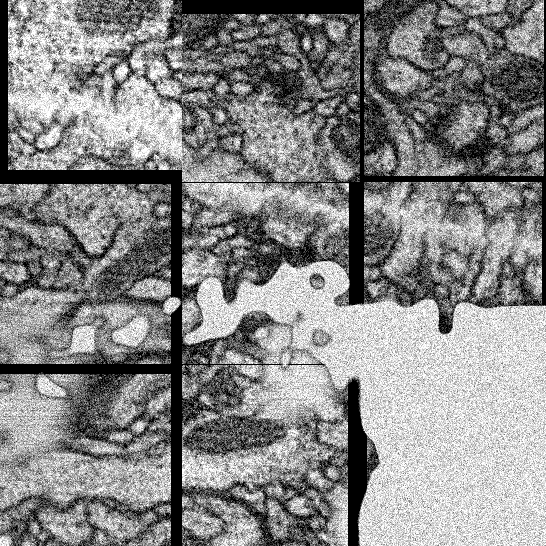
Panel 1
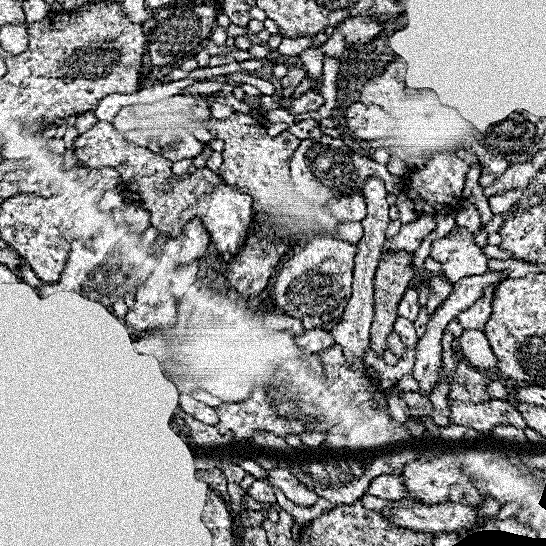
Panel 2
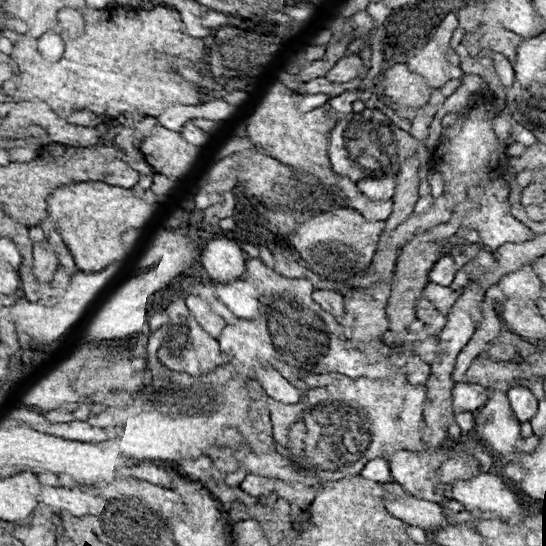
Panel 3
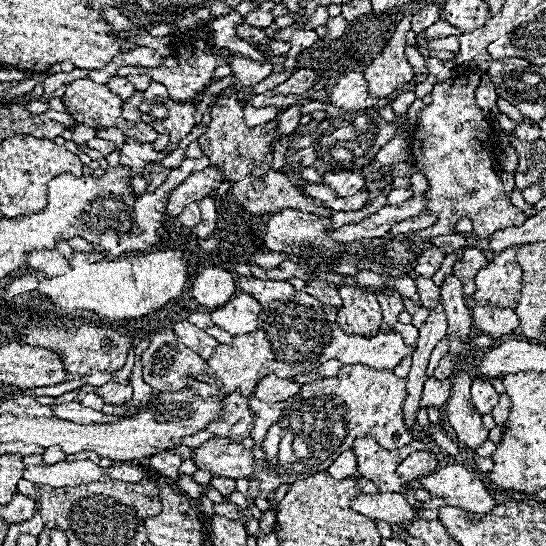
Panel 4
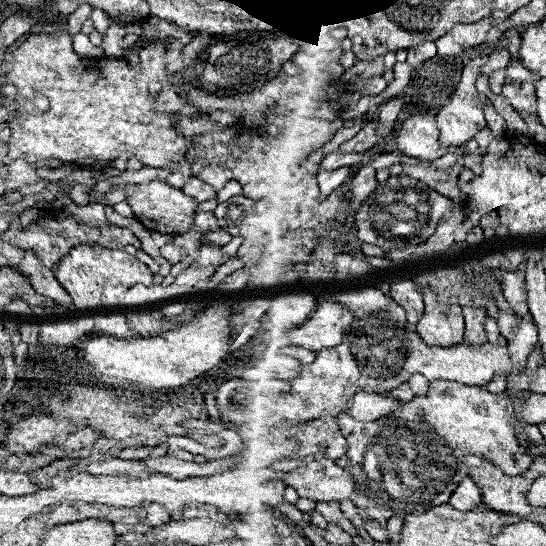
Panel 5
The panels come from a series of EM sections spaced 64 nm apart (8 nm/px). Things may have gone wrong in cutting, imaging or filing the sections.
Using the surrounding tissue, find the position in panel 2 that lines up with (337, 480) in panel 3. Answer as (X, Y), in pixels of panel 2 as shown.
(336, 502)

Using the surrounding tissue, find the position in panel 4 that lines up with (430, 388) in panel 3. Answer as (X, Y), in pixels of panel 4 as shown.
(409, 380)

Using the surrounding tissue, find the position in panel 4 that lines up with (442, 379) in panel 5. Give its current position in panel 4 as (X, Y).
(355, 363)

